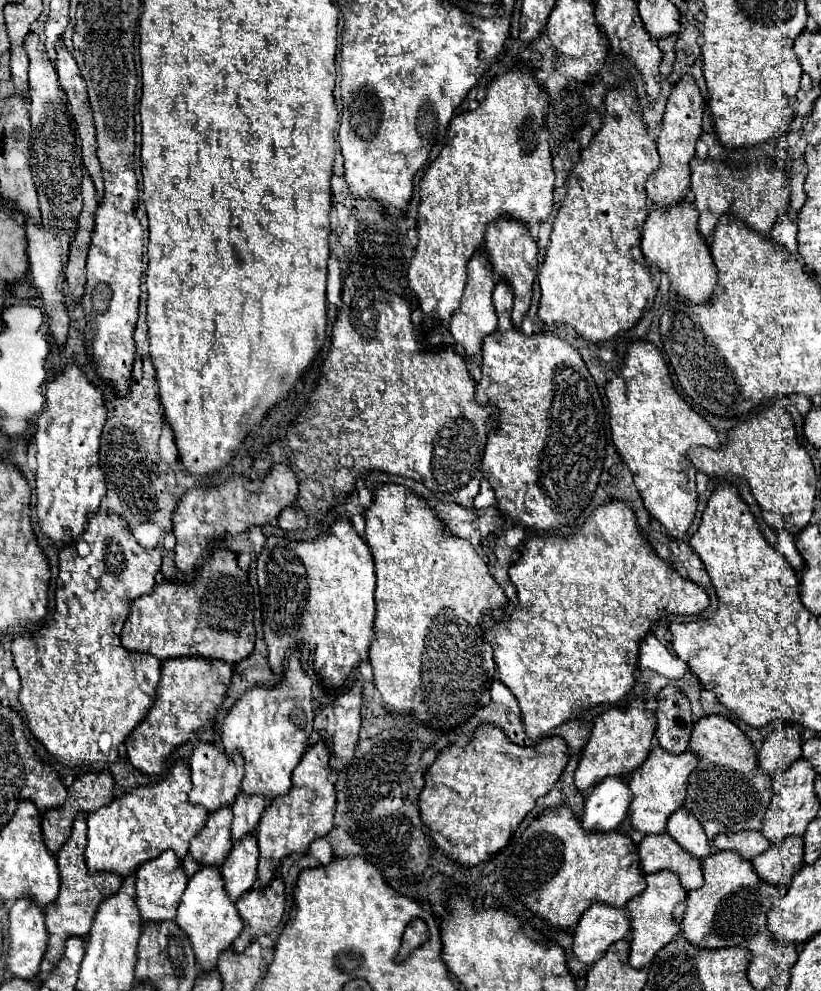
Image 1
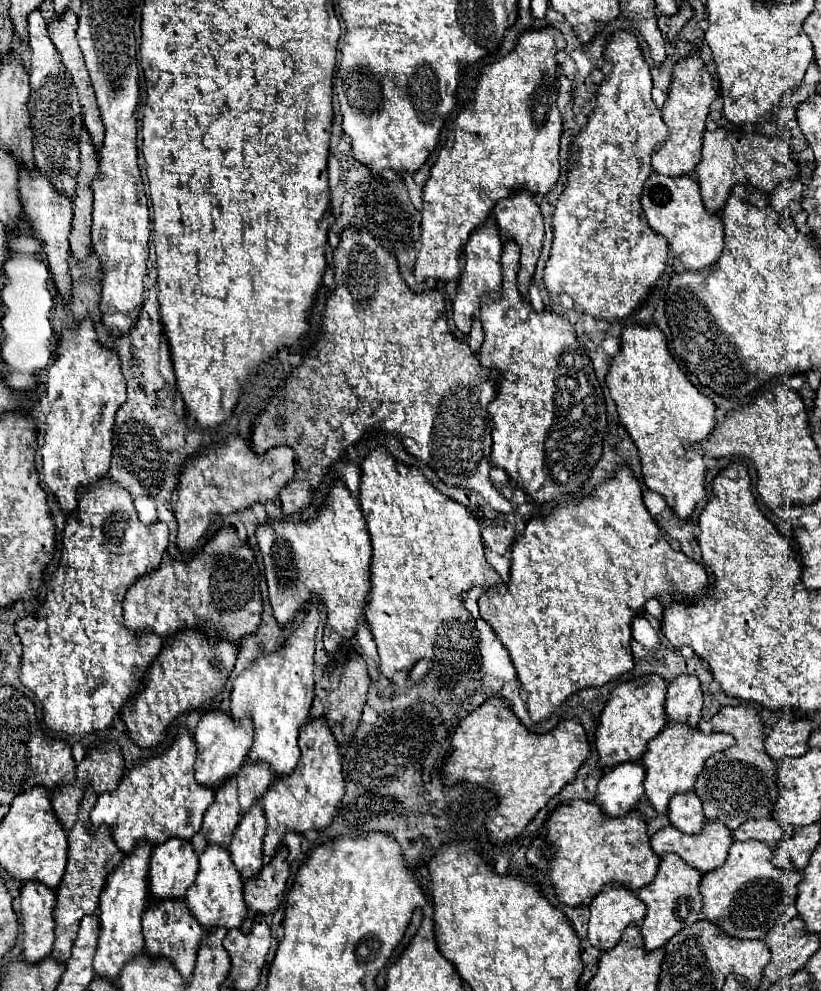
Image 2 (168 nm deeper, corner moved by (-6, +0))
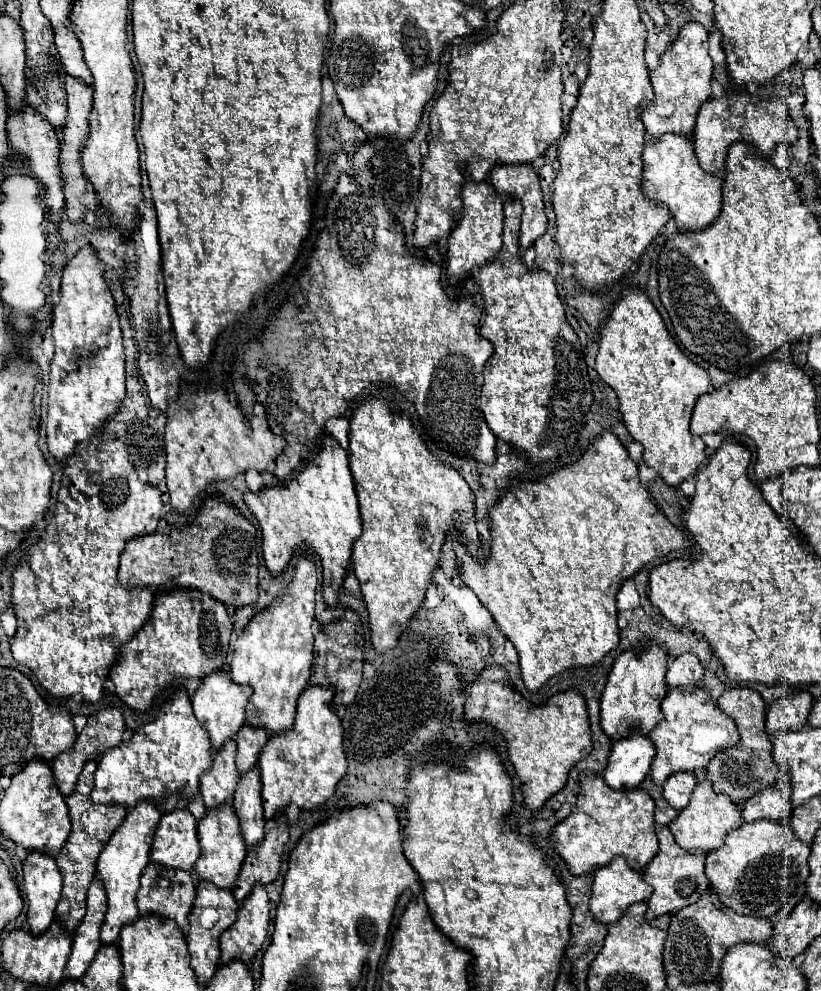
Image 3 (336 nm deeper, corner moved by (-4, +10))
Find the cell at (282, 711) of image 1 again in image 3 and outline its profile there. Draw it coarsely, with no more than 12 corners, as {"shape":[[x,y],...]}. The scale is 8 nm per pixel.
{"shape":[[300,558],[288,594],[234,644],[250,686],[246,724],[294,726],[308,686],[316,566]]}

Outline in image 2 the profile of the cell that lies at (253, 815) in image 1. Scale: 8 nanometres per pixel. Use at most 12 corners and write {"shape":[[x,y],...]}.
{"shape":[[244,762],[238,780],[242,814],[274,780],[266,762]]}

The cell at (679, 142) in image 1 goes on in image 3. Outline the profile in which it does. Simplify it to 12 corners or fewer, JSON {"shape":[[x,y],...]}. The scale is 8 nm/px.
{"shape":[[684,24],[650,72],[650,138],[694,136],[710,98],[708,32]]}

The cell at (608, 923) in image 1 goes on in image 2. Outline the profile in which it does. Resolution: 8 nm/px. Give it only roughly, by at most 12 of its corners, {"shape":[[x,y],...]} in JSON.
{"shape":[[606,886],[590,904],[588,940],[618,944],[628,924],[644,920],[638,892]]}

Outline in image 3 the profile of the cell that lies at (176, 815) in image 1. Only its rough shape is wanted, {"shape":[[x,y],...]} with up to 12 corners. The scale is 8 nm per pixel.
{"shape":[[178,690],[104,752],[92,802],[186,810],[208,732]]}

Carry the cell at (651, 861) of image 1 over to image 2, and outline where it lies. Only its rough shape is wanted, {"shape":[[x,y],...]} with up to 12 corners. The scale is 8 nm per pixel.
{"shape":[[706,820],[700,834],[666,826],[652,850],[678,854],[700,872],[726,862],[732,830]]}

